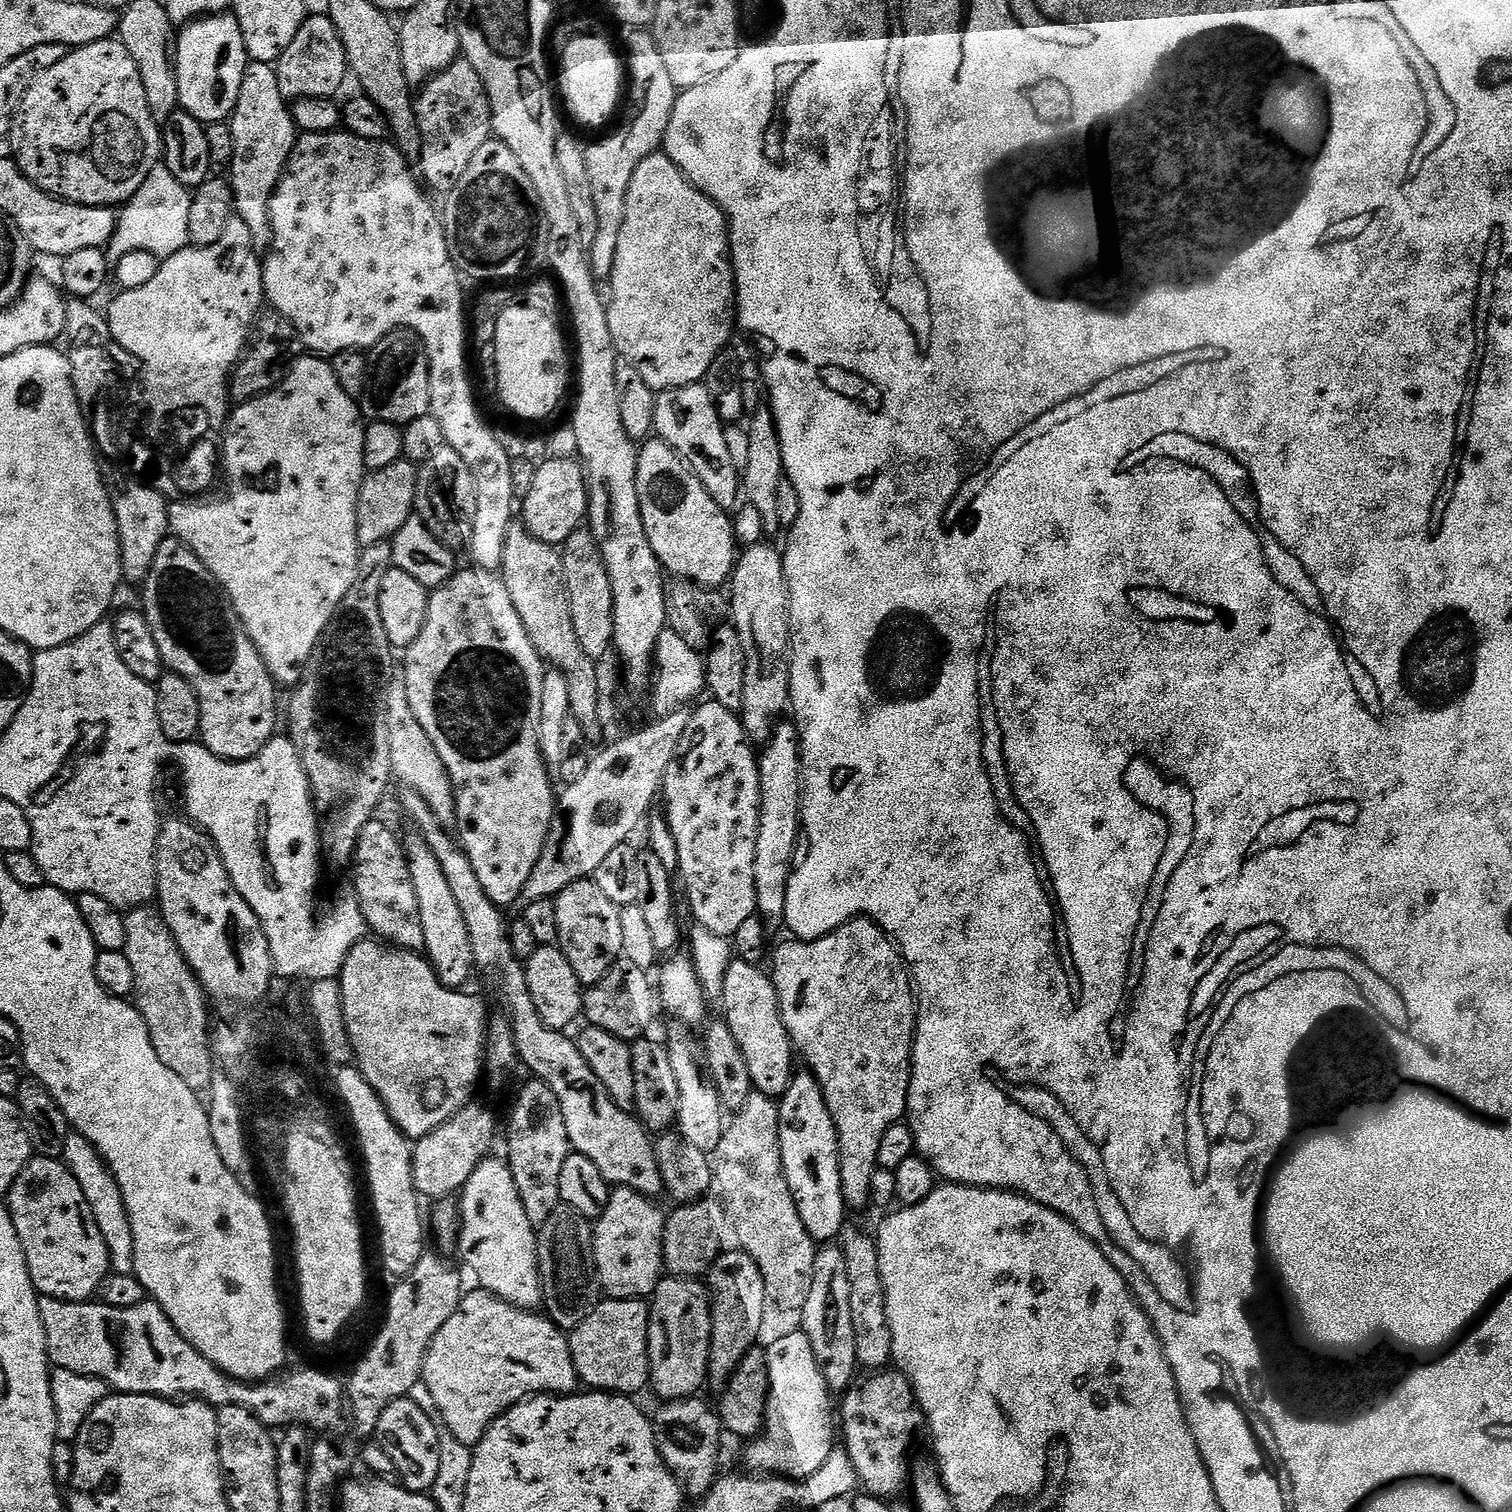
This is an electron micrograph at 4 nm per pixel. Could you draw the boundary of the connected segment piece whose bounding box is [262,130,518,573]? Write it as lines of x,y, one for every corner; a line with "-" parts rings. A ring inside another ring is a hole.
347,130
323,132
322,134
303,133
296,141
294,150
288,159
288,165
284,167
284,173
270,202
272,246
262,260
264,266
264,295
267,303
275,311
281,312
294,326
294,330
300,335
301,345
309,353
319,354
324,358
334,358
340,352
371,350
375,348
378,342
382,342
382,338
386,338
386,334
390,334
396,328
411,328
413,332
420,335
426,346
428,365
430,366
430,402
432,403
430,414
434,418
438,418
438,423
442,426
445,445
458,450
458,454
462,454
462,458
466,461
466,466
470,466
470,474
474,474
474,494
478,498
478,507
474,514
474,530
470,533
466,555
472,559
469,561
475,567
487,572
499,573
502,566
504,539
518,512
518,497
514,494
514,485
510,475
513,460
506,454
506,450
502,450
495,431
491,427
488,429
487,422
480,417
480,412
476,409
476,396
472,393
472,380
468,377
468,332
464,329
464,288
460,285
462,273
456,267
456,263
453,262
448,249
441,213
438,211
437,205
435,208
424,197
423,191
425,192
425,189
422,187
414,168
408,164
406,158
396,149
395,145
388,140
358,138
354,133

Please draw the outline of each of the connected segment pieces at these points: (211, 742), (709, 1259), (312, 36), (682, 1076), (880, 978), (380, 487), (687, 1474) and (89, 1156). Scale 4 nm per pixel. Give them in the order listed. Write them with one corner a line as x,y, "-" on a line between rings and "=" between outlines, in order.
169,538
162,542
148,579
142,585
142,591
144,591
142,611
145,618
150,622
150,630
154,630
154,638
158,642
158,650
162,650
165,669
168,672
176,672
182,678
186,678
194,686
194,690
198,694
198,702
202,706
199,739
204,747
209,748
212,753
223,760
249,760
254,758
278,732
278,728
276,728
276,691
278,691
278,685
268,672
266,662
260,657
260,651
256,649
256,644
253,642
246,626
241,622
240,615
236,612
235,606
232,605
232,599
228,597
228,591
220,585
218,578
214,578
214,574
210,574
206,562
202,562
202,558
198,558
198,554
194,554
191,546
184,544
179,538
=
716,1198
697,1200
695,1204
685,1204
675,1209
673,1216
669,1215
664,1222
664,1267
673,1276
685,1278
703,1277
712,1268
721,1254
720,1239
726,1236
726,1217
723,1203
=
309,14
302,22
298,34
294,34
294,42
282,50
274,67
278,74
278,90
282,90
282,98
289,102
302,98
335,97
344,79
350,76
347,52
334,22
327,14
=
669,1023
666,1047
670,1058
670,1067
674,1069
674,1082
678,1082
678,1114
675,1127
686,1142
691,1142
698,1150
711,1154
718,1150
722,1134
726,1127
726,1109
718,1098
718,1090
706,1075
702,1063
702,1052
692,1038
693,1029
686,1024
=
857,918
849,920
838,930
826,934
817,940
798,940
788,938
785,944
780,944
770,956
772,968
770,975
778,990
778,1002
782,1022
786,1022
786,1030
792,1039
792,1047
805,1060
807,1071
818,1082
822,1094
826,1098
826,1106
830,1110
830,1118
834,1118
834,1126
838,1134
838,1146
840,1147
840,1177
842,1178
842,1194
844,1203
849,1209
868,1208
870,1204
870,1182
874,1178
878,1167
878,1149
882,1143
882,1137
890,1126
901,1123
905,1119
908,1110
908,1091
912,1081
912,1041
916,1038
916,1009
917,1001
914,999
914,984
910,979
909,969
904,963
900,949
885,934
873,920
=
399,460
377,472
369,471
360,488
358,502
358,538
361,545
391,541
408,520
413,519
420,494
420,468
410,460
=
704,1398
670,1400
654,1416
656,1445
666,1462
666,1466
676,1476
680,1487
692,1498
703,1498
718,1479
716,1467
720,1464
720,1417
=
75,1134
68,1137
62,1162
72,1171
78,1186
82,1186
82,1194
86,1194
86,1202
90,1202
90,1210
94,1210
94,1222
98,1222
98,1230
102,1230
102,1238
106,1238
106,1250
112,1263
111,1271
118,1274
133,1274
134,1234
130,1230
130,1218
126,1214
118,1182
109,1172
108,1165
89,1140

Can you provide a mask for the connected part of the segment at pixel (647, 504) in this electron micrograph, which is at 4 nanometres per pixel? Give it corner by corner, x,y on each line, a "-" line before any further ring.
649,438
643,441
636,457
636,489
638,506
642,510
642,526
646,530
650,550
654,550
661,568
673,577
692,580
704,588
716,590
721,587
719,584
727,585
738,559
736,536
732,533
732,516
710,498
706,486
702,486
702,482
692,473
685,460
664,440

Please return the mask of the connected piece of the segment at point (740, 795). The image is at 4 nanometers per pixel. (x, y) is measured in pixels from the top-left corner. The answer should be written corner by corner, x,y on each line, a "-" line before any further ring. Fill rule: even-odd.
707,703
692,712
689,726
682,734
677,752
665,772
662,811
668,817
674,842
678,842
678,880
684,883
692,920
710,930
711,934
731,938
742,927
742,922
746,922
746,918
757,915
754,850
760,821
760,765
739,715
726,710
726,706

